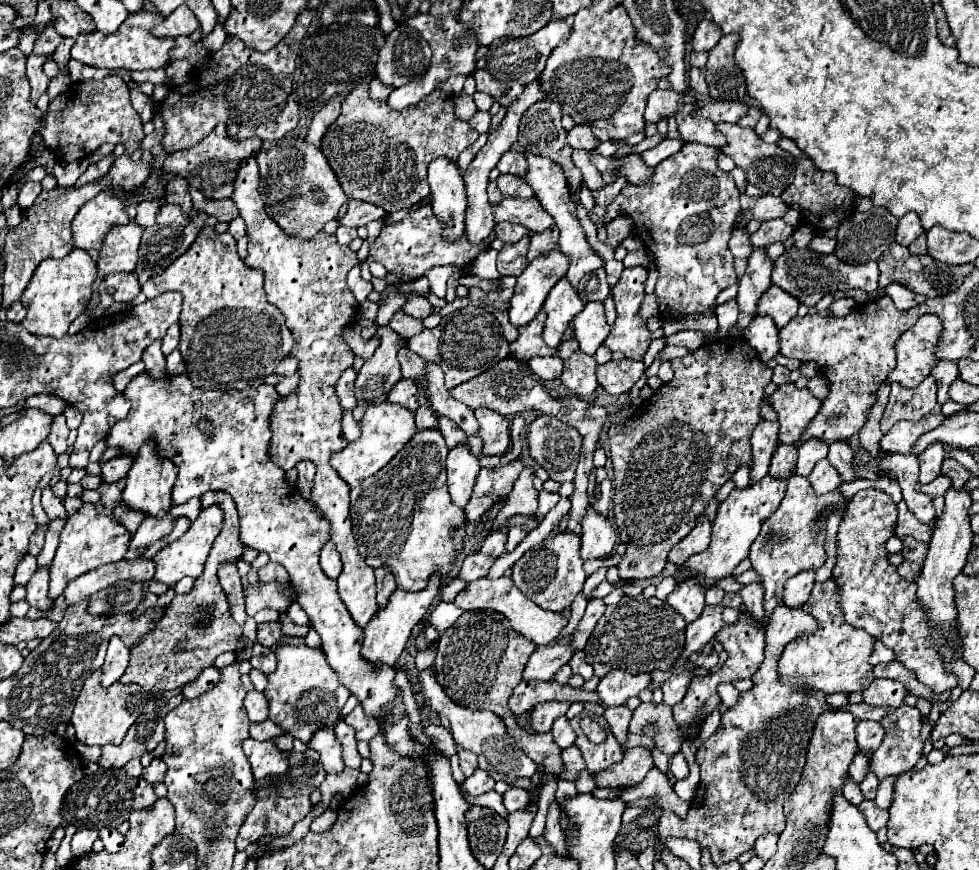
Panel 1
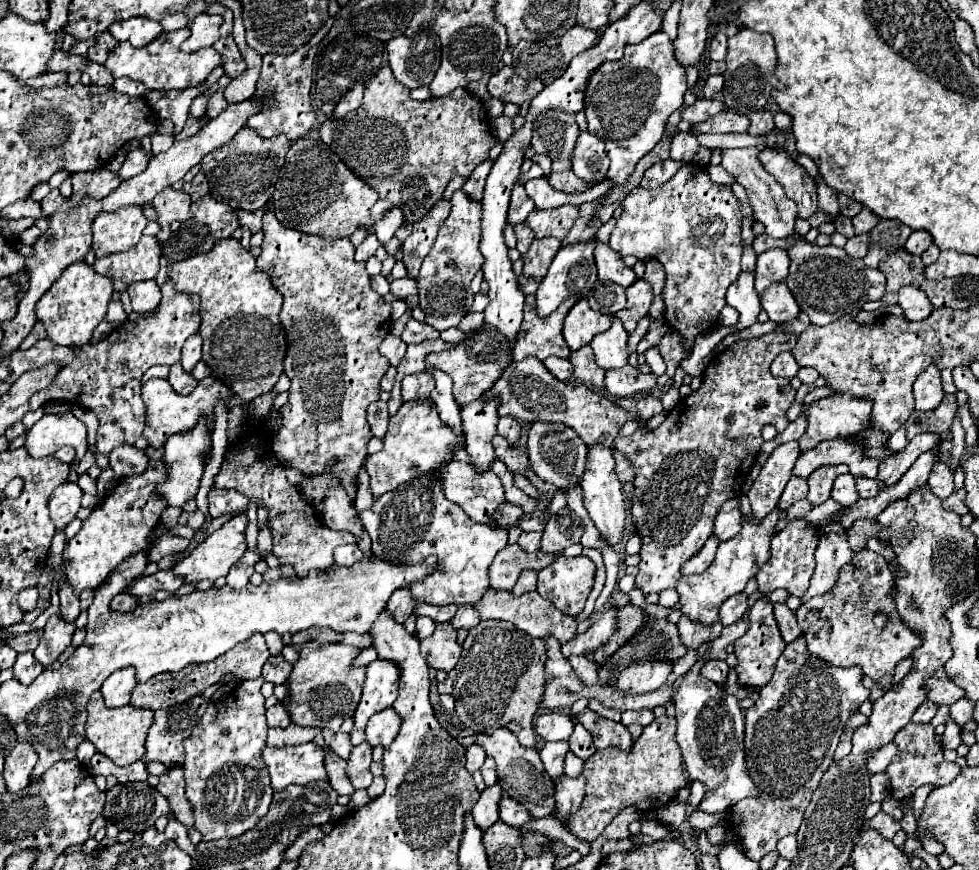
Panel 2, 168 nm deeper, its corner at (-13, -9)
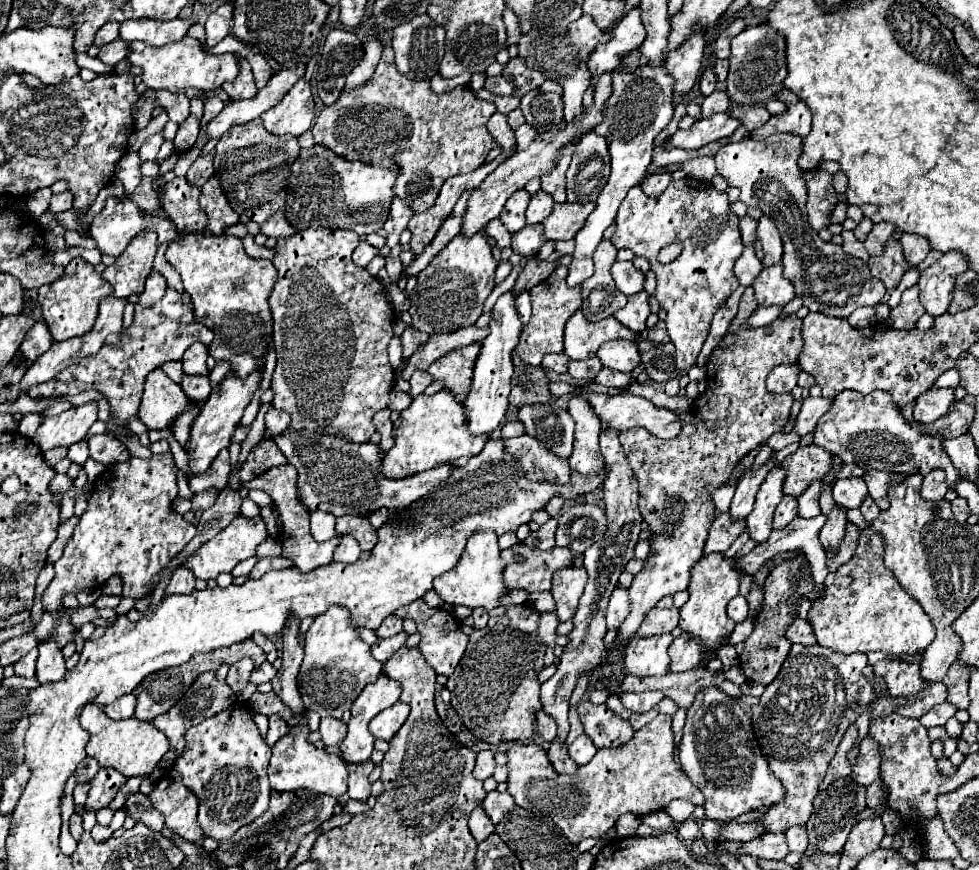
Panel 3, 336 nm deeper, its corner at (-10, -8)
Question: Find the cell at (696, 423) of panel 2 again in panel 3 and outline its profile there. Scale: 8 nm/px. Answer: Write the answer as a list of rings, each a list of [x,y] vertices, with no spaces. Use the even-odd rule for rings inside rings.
[[[788,315],[788,317],[778,317],[774,323],[760,327],[760,329],[750,329],[746,325],[742,325],[740,329],[746,329],[746,333],[744,331],[728,333],[708,357],[708,363],[706,363],[708,389],[694,399],[692,403],[694,419],[692,423],[682,425],[682,431],[678,437],[658,439],[642,427],[626,429],[620,433],[620,443],[640,483],[638,509],[652,533],[650,555],[646,557],[642,571],[634,575],[634,581],[628,589],[630,615],[624,619],[618,631],[622,641],[628,641],[636,633],[636,629],[640,627],[644,619],[644,613],[656,607],[656,603],[662,597],[688,589],[692,567],[702,559],[702,549],[708,537],[708,529],[718,519],[716,505],[712,501],[712,493],[730,481],[730,475],[734,473],[736,465],[744,459],[744,455],[748,455],[752,449],[764,443],[772,433],[782,431],[782,427],[786,425],[790,417],[790,407],[794,403],[792,393],[770,393],[766,389],[766,375],[780,363],[798,361],[798,355],[804,343],[802,321],[796,315]]]

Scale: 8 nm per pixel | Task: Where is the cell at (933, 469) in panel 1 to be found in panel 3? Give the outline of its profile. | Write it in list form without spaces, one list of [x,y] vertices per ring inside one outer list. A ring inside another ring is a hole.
[[[934,469],[928,475],[924,475],[924,483],[922,483],[922,489],[920,489],[924,499],[940,501],[940,499],[944,499],[946,491],[948,491],[948,483],[946,483],[942,469]]]

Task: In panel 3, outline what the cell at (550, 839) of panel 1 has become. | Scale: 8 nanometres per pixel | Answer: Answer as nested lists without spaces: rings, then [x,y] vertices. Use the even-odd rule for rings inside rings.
[[[556,739],[550,745],[548,757],[550,757],[554,771],[560,775],[574,775],[578,771],[578,765],[568,757],[568,749],[564,747],[564,743],[558,743]]]

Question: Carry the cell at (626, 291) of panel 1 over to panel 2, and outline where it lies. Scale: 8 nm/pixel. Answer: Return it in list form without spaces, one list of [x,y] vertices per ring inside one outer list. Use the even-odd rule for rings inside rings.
[[[637,280],[631,288],[627,288],[627,306],[625,310],[617,312],[617,318],[621,320],[628,333],[633,332],[639,320],[649,312],[651,300],[653,300],[651,284],[645,280]]]

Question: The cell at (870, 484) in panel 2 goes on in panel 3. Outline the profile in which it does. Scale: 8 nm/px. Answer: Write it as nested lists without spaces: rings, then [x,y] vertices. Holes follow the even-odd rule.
[[[866,495],[866,497],[864,497],[860,511],[862,511],[862,515],[864,515],[864,519],[866,519],[868,523],[872,523],[872,519],[876,519],[876,515],[880,513],[880,509],[878,509],[876,501],[874,501],[874,499],[870,499],[870,495]]]

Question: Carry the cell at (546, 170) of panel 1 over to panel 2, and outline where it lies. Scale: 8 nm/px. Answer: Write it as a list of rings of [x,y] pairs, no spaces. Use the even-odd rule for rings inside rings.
[[[597,242],[595,246],[595,262],[599,280],[611,280],[623,288],[629,288],[637,280],[633,268],[623,262],[623,256],[617,256],[617,252],[613,252],[613,248],[603,242]]]

